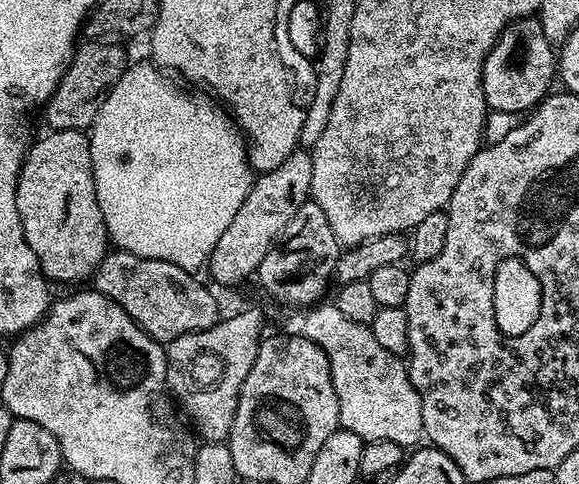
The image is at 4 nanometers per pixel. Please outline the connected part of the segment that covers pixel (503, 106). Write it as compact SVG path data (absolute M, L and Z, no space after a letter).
M523 16L502 29L494 42L482 70L484 100L494 111L527 113L549 95L558 72L558 52L542 34L542 26L536 16Z

